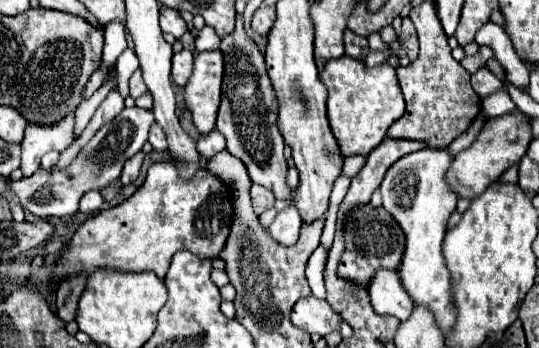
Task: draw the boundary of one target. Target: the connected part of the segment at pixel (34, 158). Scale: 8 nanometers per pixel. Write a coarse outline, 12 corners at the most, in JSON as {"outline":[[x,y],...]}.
{"outline":[[74,114],[54,126],[28,122],[22,140],[24,176],[40,158],[64,152],[74,142]]}

